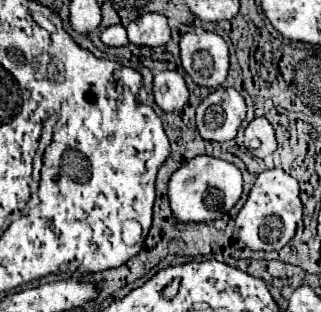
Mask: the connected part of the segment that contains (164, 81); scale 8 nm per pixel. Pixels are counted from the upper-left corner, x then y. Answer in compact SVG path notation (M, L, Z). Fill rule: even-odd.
M158 72L154 76L154 100L164 112L178 112L188 102L188 88L178 72Z

